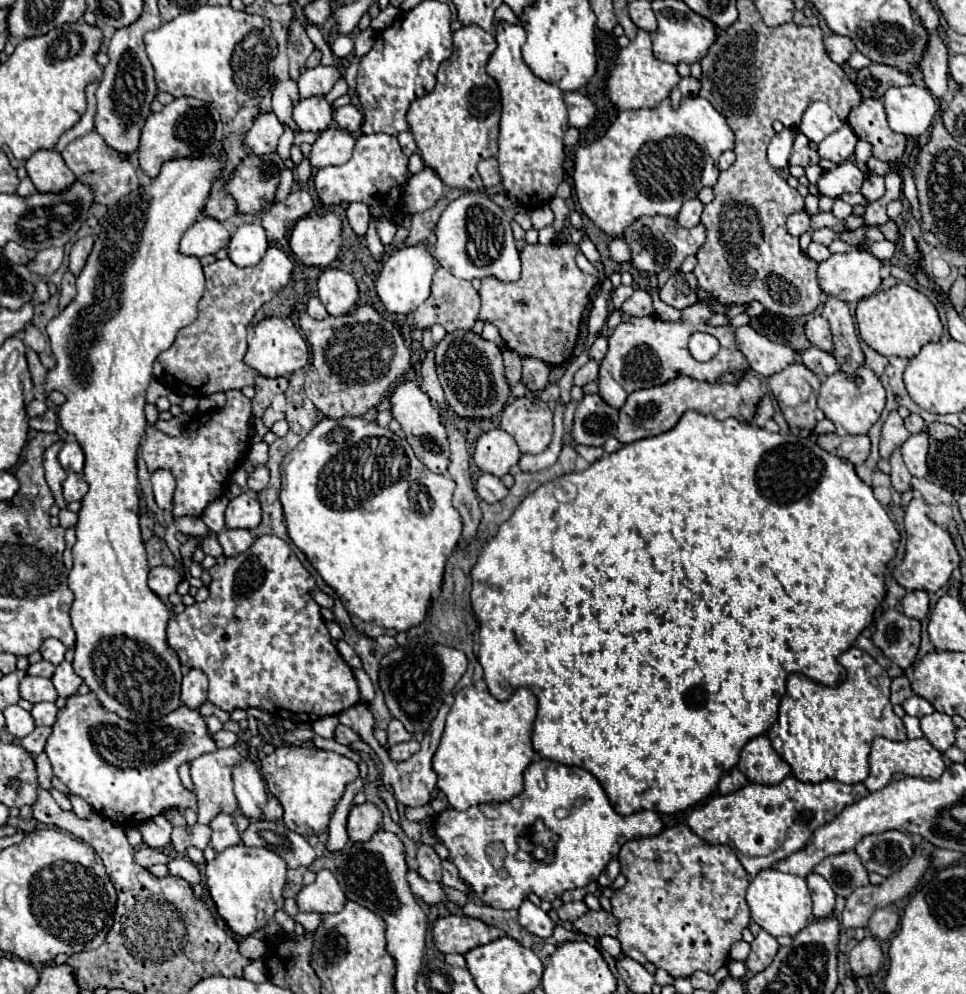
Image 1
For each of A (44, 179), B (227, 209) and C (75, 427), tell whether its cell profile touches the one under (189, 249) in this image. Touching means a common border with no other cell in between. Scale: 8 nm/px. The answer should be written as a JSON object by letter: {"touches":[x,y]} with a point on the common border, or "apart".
{"A":"apart","B":{"touches":[213,217]},"C":{"touches":[181,240]}}

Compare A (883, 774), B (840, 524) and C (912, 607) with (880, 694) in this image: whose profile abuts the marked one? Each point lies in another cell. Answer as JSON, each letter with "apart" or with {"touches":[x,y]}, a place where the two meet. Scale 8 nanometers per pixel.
{"A":{"touches":[870,749]},"B":{"touches":[811,679]},"C":"apart"}

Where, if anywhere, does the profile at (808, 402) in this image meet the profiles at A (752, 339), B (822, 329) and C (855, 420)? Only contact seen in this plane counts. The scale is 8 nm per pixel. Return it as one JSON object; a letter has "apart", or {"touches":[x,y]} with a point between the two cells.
{"A":{"touches":[784,369]},"B":"apart","C":{"touches":[817,401]}}

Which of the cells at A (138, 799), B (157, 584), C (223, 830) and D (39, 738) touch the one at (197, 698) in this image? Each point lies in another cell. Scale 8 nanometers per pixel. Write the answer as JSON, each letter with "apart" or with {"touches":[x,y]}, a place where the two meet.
{"A":{"touches":[189,706]},"B":"apart","C":"apart","D":"apart"}

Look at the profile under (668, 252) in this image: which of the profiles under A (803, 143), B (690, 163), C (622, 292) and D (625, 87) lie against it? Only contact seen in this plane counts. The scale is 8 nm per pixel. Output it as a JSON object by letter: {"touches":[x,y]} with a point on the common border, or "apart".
{"A":"apart","B":{"touches":[647,215]},"C":"apart","D":"apart"}

